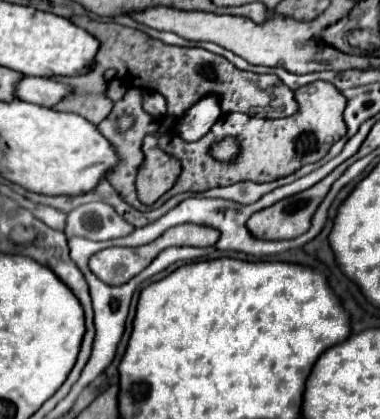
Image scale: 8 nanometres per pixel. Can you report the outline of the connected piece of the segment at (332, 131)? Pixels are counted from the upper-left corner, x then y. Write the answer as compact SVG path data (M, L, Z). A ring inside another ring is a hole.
M314 81L310 85L304 85L304 87L296 89L296 101L298 101L300 109L292 117L286 117L286 119L256 119L254 117L254 147L246 147L246 181L266 183L266 181L274 181L274 179L292 175L302 165L320 161L330 151L330 147L340 137L344 137L346 123L342 119L342 113L346 109L346 97L332 83Z

